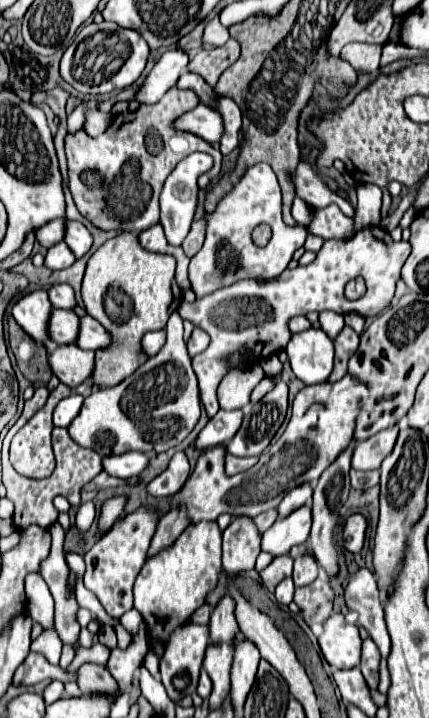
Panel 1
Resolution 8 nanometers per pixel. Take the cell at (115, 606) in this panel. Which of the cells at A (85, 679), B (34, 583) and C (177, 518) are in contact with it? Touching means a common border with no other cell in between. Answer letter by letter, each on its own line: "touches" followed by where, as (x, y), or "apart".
A: apart
B: apart
C: touches (152, 536)

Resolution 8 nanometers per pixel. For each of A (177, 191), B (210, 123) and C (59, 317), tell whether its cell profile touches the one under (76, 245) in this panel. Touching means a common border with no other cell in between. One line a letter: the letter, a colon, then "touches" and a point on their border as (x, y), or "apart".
A: apart
B: apart
C: apart

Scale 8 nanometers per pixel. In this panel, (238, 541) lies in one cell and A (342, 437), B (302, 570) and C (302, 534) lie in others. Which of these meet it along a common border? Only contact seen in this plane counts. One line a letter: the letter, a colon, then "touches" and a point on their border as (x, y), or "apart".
A: touches (243, 515)
B: apart
C: touches (259, 542)

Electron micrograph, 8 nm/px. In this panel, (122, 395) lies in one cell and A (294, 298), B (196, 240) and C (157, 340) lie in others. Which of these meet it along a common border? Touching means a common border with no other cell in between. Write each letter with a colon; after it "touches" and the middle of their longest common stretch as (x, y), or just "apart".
A: touches (197, 381)
B: apart
C: touches (162, 346)

